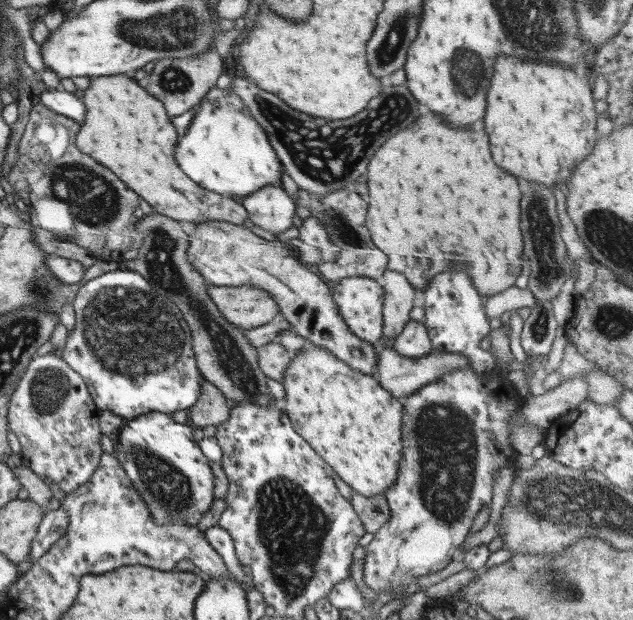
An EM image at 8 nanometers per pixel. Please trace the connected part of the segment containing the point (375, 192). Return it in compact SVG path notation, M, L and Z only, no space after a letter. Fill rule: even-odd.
M427 113L375 151L365 176L371 199L367 203L365 227L371 242L388 257L386 269L402 273L413 289L423 291L437 273L459 271L461 265L467 267L465 271L481 299L511 287L519 277L522 261L519 259L519 187L511 175L491 161L487 135L483 131L453 131L445 121L441 123L435 115ZM483 259L493 269L481 269Z

